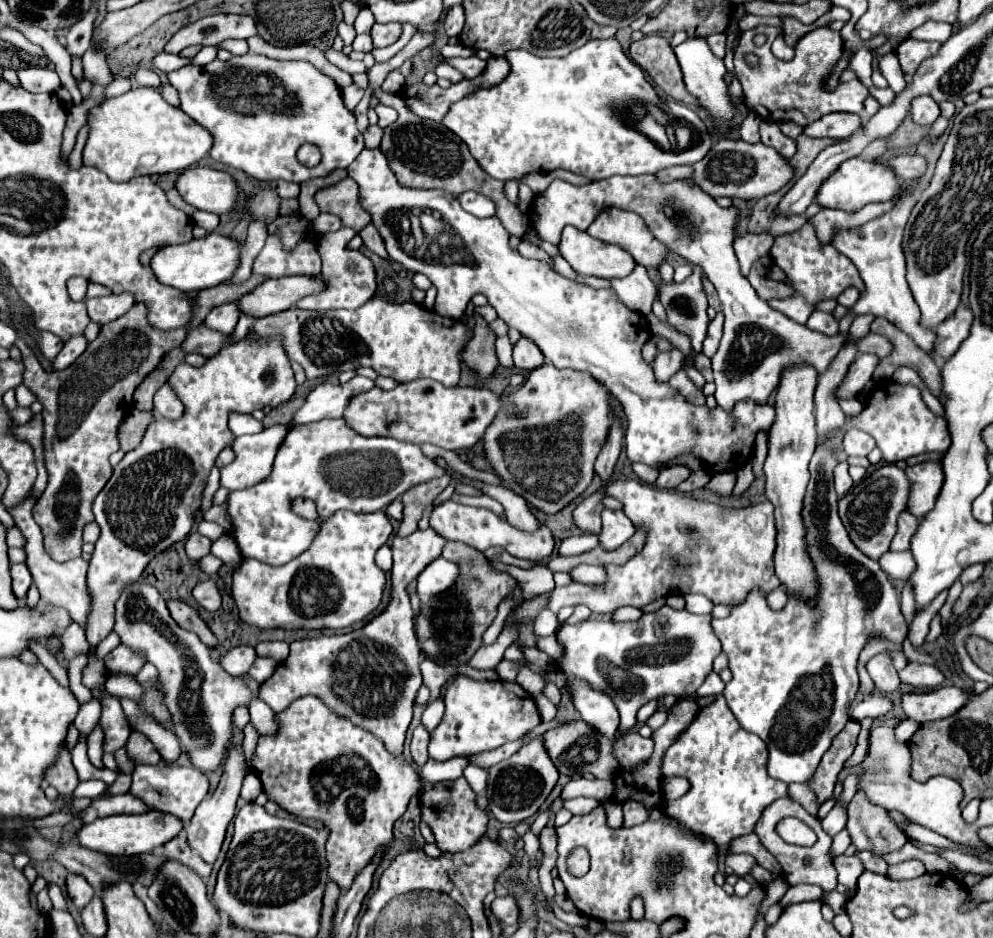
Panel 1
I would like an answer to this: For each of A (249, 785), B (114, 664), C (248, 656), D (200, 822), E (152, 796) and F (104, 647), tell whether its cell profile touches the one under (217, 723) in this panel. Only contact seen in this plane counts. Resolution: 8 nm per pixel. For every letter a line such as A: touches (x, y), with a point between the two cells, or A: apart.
A: apart
B: touches (134, 651)
C: touches (228, 672)
D: touches (225, 758)
E: touches (198, 770)
F: touches (118, 636)

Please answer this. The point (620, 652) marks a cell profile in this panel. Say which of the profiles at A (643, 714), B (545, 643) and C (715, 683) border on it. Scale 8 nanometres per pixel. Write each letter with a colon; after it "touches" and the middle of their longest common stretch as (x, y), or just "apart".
A: touches (646, 703)
B: touches (562, 646)
C: touches (701, 684)

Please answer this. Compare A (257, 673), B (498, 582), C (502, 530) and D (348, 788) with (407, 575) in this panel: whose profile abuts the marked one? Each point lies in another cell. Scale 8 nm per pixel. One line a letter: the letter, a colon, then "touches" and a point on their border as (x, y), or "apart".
A: touches (271, 676)
B: touches (416, 635)
C: touches (438, 533)
D: touches (345, 717)

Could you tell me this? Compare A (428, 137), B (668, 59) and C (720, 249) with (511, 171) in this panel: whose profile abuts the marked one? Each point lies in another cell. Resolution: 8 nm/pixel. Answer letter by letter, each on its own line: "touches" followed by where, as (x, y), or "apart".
A: touches (471, 154)
B: touches (644, 71)
C: touches (624, 175)

